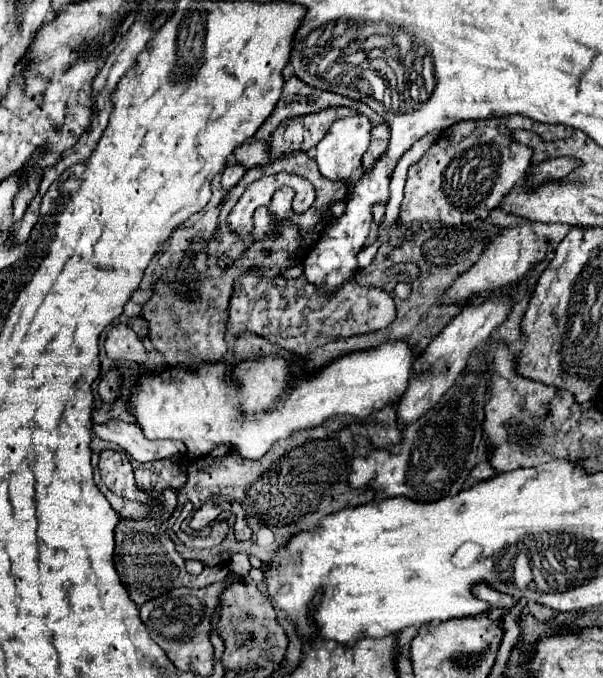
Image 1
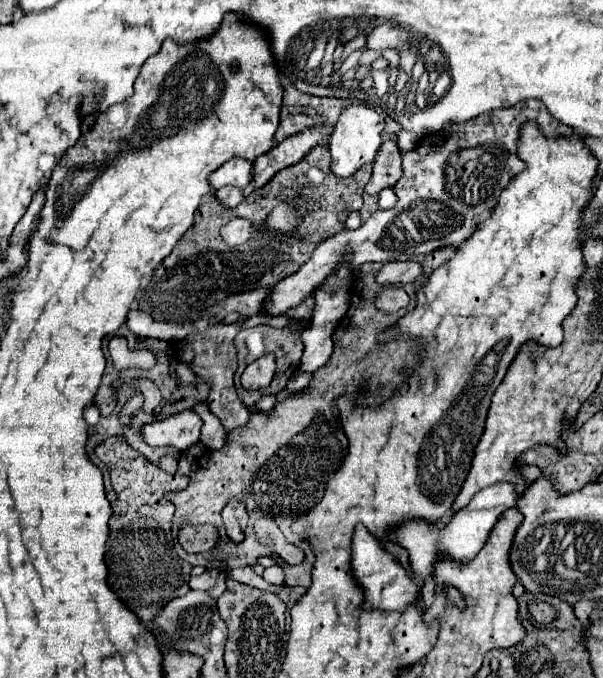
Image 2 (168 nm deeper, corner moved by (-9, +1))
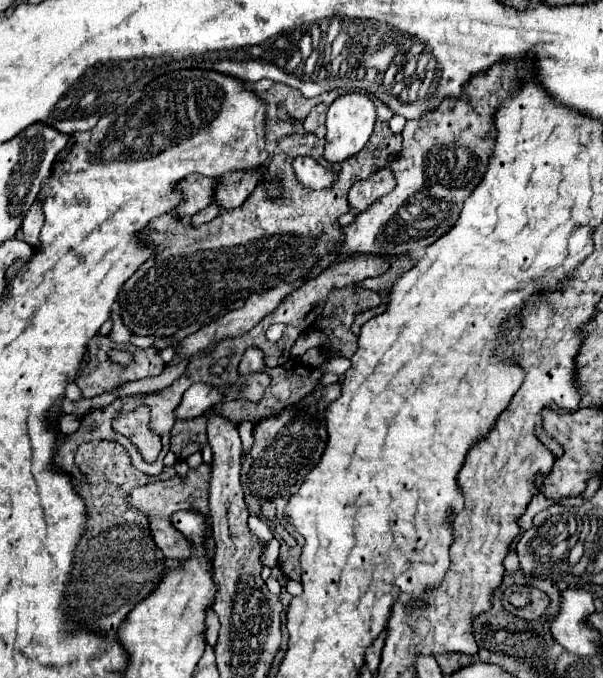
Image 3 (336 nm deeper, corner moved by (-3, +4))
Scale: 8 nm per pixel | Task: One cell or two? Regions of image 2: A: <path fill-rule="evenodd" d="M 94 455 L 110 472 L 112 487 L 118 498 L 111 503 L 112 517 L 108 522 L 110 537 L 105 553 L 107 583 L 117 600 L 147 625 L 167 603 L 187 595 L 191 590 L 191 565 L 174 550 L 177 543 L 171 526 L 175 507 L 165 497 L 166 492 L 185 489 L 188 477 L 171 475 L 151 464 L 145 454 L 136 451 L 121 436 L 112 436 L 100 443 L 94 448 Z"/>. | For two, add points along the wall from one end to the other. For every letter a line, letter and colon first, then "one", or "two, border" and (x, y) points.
A: one

